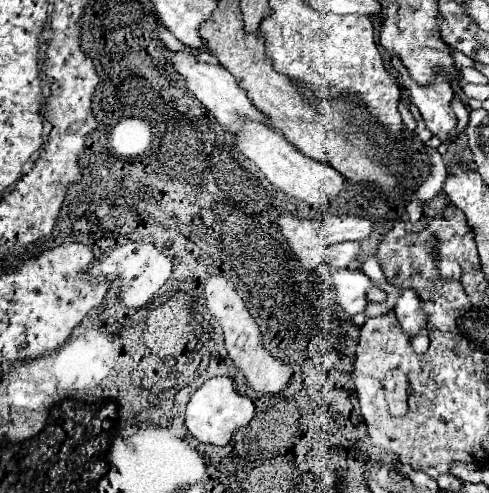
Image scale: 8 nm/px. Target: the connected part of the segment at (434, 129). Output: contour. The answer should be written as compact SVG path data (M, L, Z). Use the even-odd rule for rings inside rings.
M394 58L392 66L400 74L398 82L400 82L404 94L420 110L420 114L426 122L426 128L434 136L438 136L442 142L446 142L446 140L454 142L456 138L448 134L456 126L456 114L450 110L450 100L452 100L454 92L450 88L448 80L444 78L444 74L436 74L430 84L418 84L416 80L412 80L408 76L408 70L404 68L400 58Z

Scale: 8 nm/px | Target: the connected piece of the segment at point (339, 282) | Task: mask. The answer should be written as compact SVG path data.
M344 268L344 270L332 272L330 284L332 284L330 292L336 292L340 316L354 316L358 312L364 312L366 306L370 304L368 290L378 286L360 268Z

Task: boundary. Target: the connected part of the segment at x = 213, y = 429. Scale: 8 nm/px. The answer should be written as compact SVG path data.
M216 376L206 380L190 398L186 406L186 426L194 438L200 442L210 442L214 446L226 446L234 432L242 426L246 426L256 414L256 404L248 398L242 396L236 390L236 382L232 376Z

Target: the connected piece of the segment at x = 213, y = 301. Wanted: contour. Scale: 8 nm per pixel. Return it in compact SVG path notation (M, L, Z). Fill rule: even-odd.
M210 276L204 284L204 292L202 296L206 298L206 304L210 308L210 314L218 320L218 324L224 330L224 338L226 338L226 350L228 356L234 360L236 368L240 368L248 380L248 384L256 390L256 392L280 392L284 388L288 388L290 380L294 378L294 370L290 364L286 364L280 358L274 358L264 342L262 342L262 332L258 328L258 324L254 322L250 310L246 308L244 298L234 290L234 284L230 280L226 280L224 276Z

